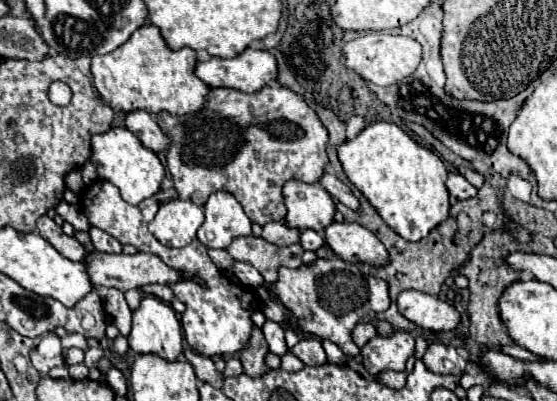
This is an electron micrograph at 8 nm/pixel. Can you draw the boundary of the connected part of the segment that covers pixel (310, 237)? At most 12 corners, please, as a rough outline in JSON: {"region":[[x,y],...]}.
{"region":[[305,229],[301,233],[301,247],[317,251],[323,245],[323,237]]}

